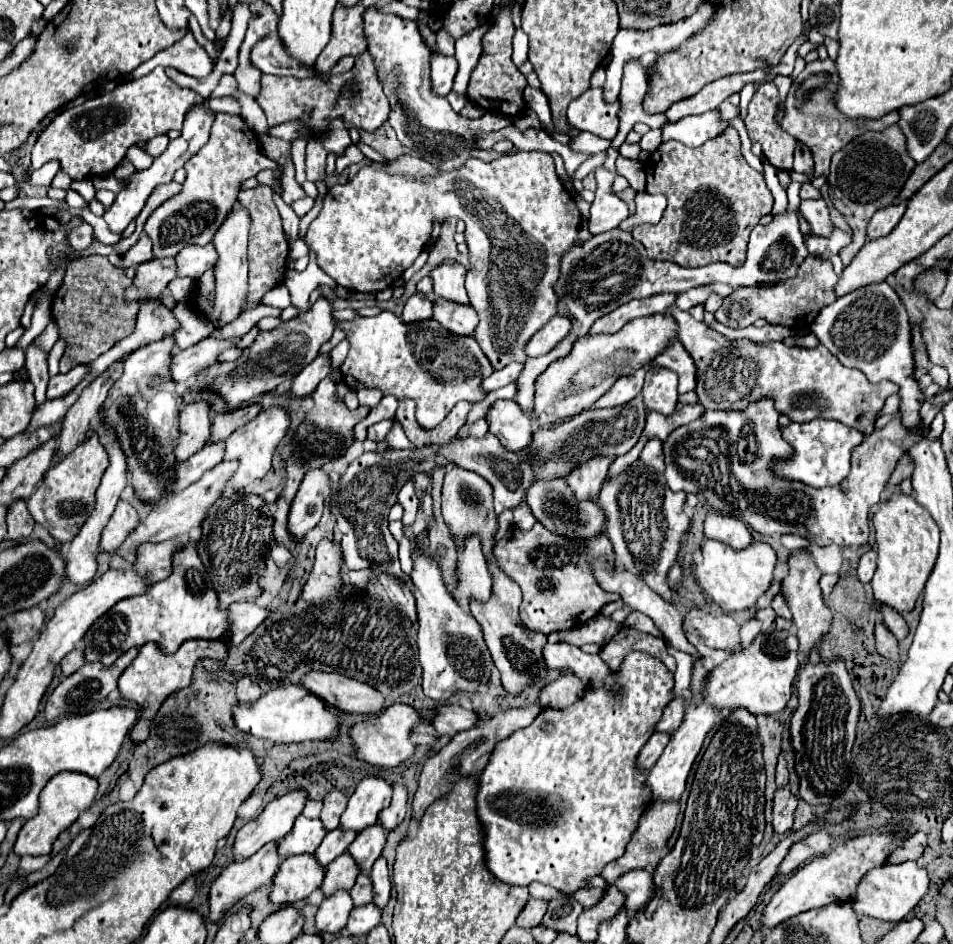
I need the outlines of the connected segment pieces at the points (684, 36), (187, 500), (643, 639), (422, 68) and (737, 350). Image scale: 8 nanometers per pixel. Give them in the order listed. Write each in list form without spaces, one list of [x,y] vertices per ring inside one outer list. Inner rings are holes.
[[[708,2],[702,5],[702,7],[700,7],[692,17],[688,17],[688,19],[684,19],[684,21],[678,21],[678,23],[658,25],[658,27],[648,29],[648,31],[638,31],[638,29],[620,29],[620,31],[618,31],[618,35],[616,35],[616,39],[614,39],[614,43],[612,43],[612,55],[614,55],[614,59],[612,59],[612,61],[610,61],[610,65],[606,67],[604,97],[606,97],[608,101],[614,101],[614,99],[618,97],[618,91],[620,91],[620,79],[622,79],[622,69],[624,69],[624,65],[626,65],[628,61],[638,59],[640,55],[644,55],[644,53],[648,53],[648,51],[654,51],[654,53],[664,55],[664,53],[668,53],[668,51],[672,51],[672,49],[680,47],[684,41],[688,41],[692,35],[696,35],[698,31],[701,31],[708,25],[715,11],[716,7],[714,4]]]
[[[222,461],[222,463],[218,463],[216,467],[212,467],[210,471],[206,471],[206,473],[204,473],[196,483],[192,483],[188,489],[178,491],[176,495],[170,495],[170,497],[162,499],[162,501],[150,511],[150,515],[136,527],[136,531],[124,541],[124,545],[118,549],[118,553],[120,553],[124,559],[128,559],[128,561],[132,563],[138,545],[144,543],[144,541],[160,543],[160,541],[166,541],[166,539],[178,539],[178,541],[188,539],[190,529],[200,527],[202,521],[206,519],[210,507],[222,497],[220,491],[224,491],[224,483],[228,483],[228,479],[232,479],[232,471],[236,471],[236,463],[232,463],[232,461]]]
[[[616,633],[610,643],[606,643],[600,649],[600,657],[612,667],[620,667],[620,663],[624,661],[624,657],[632,651],[646,651],[658,659],[662,659],[666,663],[666,667],[674,673],[676,671],[676,661],[672,655],[668,655],[666,651],[666,643],[660,637],[648,635],[648,633]]]
[[[368,7],[364,11],[364,33],[368,39],[368,51],[374,57],[378,75],[384,85],[384,93],[392,105],[390,113],[390,125],[394,127],[400,143],[412,151],[418,157],[428,159],[428,153],[432,151],[434,157],[440,159],[452,159],[458,157],[460,149],[474,149],[472,139],[482,133],[492,133],[502,127],[508,127],[512,123],[512,117],[486,113],[480,119],[464,119],[460,113],[456,113],[446,97],[432,95],[430,91],[430,57],[432,51],[424,45],[422,35],[418,31],[418,25],[410,19],[402,19],[394,13],[382,13],[378,7]]]
[[[676,305],[670,307],[670,315],[678,321],[678,339],[696,361],[696,393],[704,409],[744,411],[750,403],[756,403],[756,399],[772,399],[776,411],[788,415],[790,421],[808,423],[816,417],[836,419],[870,435],[874,431],[876,413],[882,409],[886,397],[896,393],[896,383],[868,383],[868,377],[862,371],[844,367],[822,345],[806,349],[798,345],[786,347],[780,341],[730,341],[706,323],[694,321],[690,313],[680,311]]]

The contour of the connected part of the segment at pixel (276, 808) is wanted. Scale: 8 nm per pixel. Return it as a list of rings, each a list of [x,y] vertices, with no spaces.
[[[292,791],[284,797],[270,801],[264,811],[248,821],[234,839],[234,859],[242,861],[252,857],[266,843],[282,839],[292,831],[296,817],[302,813],[306,803],[304,791]]]

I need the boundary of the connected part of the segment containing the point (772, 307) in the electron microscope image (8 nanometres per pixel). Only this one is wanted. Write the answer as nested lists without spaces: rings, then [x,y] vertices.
[[[808,255],[800,265],[800,271],[794,279],[780,281],[764,287],[738,287],[732,295],[728,295],[722,307],[714,313],[716,319],[732,329],[742,329],[752,325],[758,319],[766,319],[770,325],[784,325],[788,329],[808,329],[822,307],[830,305],[836,299],[834,287],[838,283],[838,275],[828,259],[820,259]]]

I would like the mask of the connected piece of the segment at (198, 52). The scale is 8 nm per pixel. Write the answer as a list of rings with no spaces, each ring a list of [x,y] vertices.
[[[186,33],[172,47],[168,47],[166,51],[160,51],[148,63],[142,63],[138,69],[124,76],[123,80],[129,81],[144,77],[158,65],[164,65],[164,67],[172,65],[172,67],[184,71],[186,75],[200,79],[200,77],[210,75],[210,71],[214,69],[214,59],[210,59],[206,49],[202,45],[198,45],[198,41],[194,39],[192,33]]]

